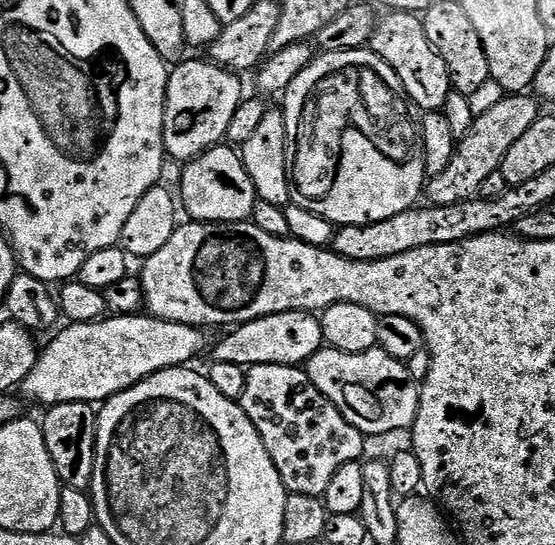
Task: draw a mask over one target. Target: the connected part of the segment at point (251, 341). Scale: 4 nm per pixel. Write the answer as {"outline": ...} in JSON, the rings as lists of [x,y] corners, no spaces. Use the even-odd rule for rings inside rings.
{"outline":[[[306,310],[278,312],[274,316],[262,316],[242,325],[229,329],[220,343],[210,350],[212,362],[249,366],[298,366],[303,367],[325,345],[324,333],[319,317]]]}

